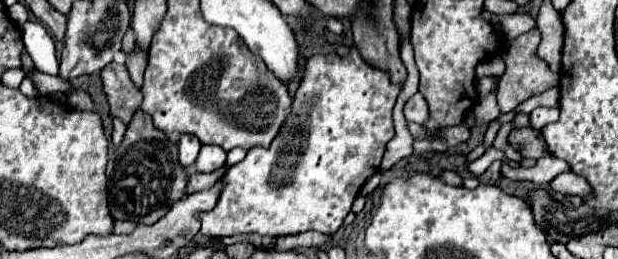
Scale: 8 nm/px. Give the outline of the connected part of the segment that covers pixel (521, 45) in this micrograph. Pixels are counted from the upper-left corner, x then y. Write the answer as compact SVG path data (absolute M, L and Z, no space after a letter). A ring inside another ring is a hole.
M532 28L530 32L522 34L522 36L510 40L506 44L506 50L502 52L502 60L506 62L506 70L500 76L500 84L498 84L498 106L500 106L500 112L510 112L520 102L524 102L524 100L528 100L532 96L538 96L538 94L546 92L548 88L558 86L560 76L556 72L552 72L550 66L548 66L548 62L544 62L536 54L540 40L542 40L540 30L538 28Z

